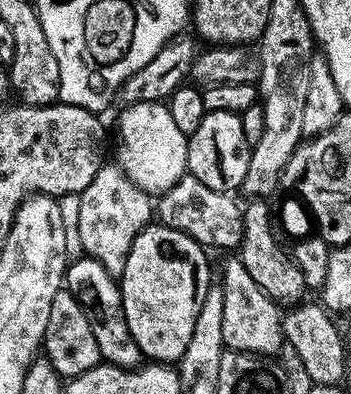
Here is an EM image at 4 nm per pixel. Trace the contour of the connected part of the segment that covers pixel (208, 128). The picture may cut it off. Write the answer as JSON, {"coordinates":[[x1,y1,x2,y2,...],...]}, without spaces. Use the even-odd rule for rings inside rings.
{"coordinates":[[208,112,204,120,200,120,200,128,196,128,196,132,192,132,188,137,188,174,216,192,237,191,244,176,248,176,248,160,252,149,248,140,244,140,242,115,232,112]]}

